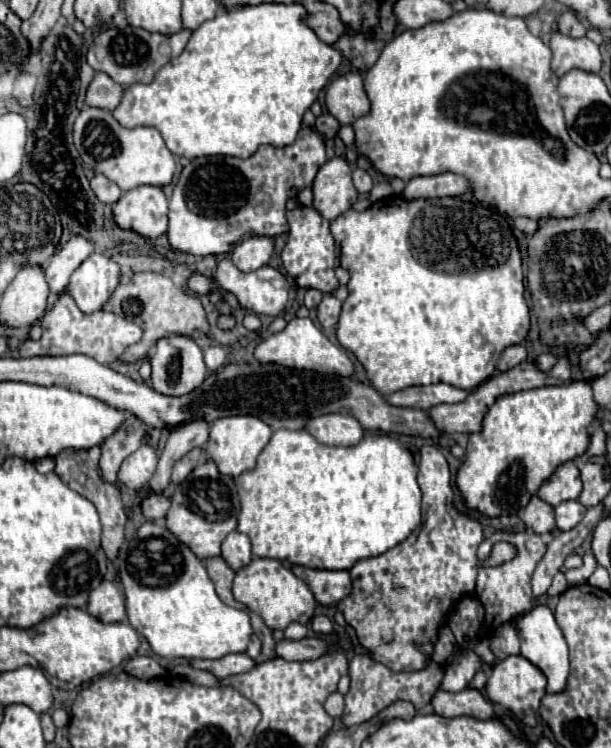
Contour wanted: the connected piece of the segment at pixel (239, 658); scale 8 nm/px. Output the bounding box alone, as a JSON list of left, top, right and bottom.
[192,653,254,679]

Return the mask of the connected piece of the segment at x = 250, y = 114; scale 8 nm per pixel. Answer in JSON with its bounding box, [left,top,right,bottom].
[112,3,342,159]

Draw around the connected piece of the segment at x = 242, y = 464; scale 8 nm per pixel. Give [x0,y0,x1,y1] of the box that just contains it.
[206,415,272,477]

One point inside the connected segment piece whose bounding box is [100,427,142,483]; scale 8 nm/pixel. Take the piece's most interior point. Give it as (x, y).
(114, 450)

